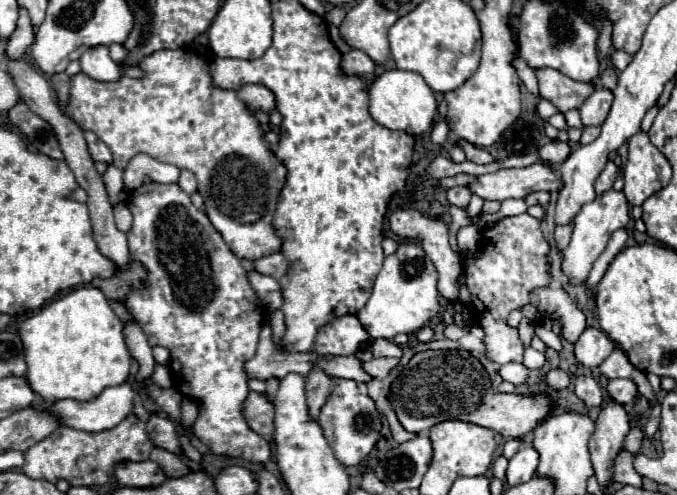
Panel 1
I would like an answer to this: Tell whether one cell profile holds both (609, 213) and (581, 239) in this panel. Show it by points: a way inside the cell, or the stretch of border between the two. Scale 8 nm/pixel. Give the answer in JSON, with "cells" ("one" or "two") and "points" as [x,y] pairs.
{"cells":"one","points":[[599,230],[580,234]]}

